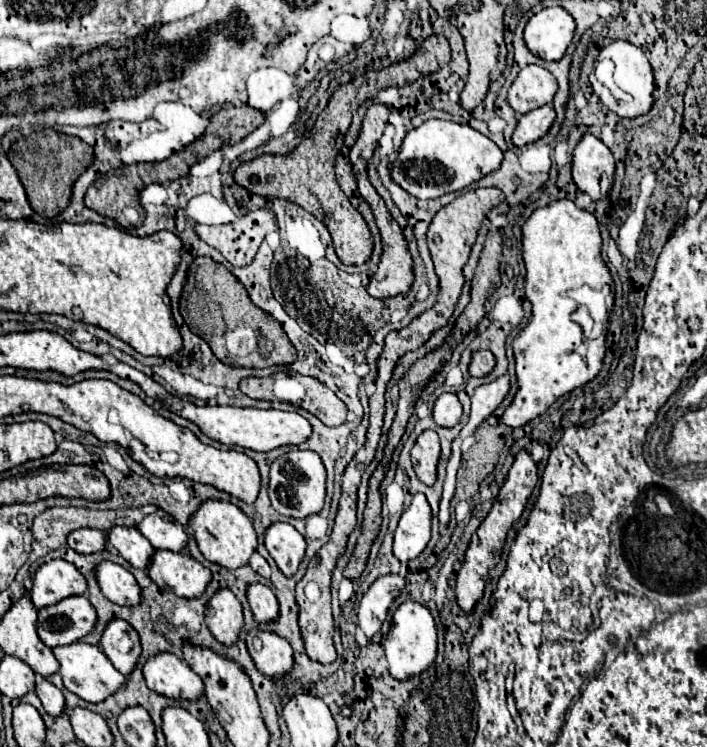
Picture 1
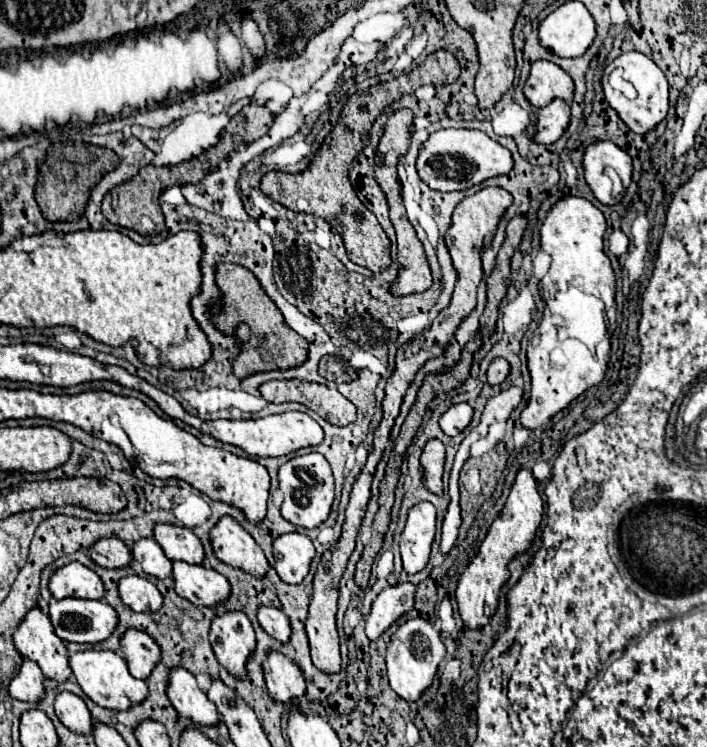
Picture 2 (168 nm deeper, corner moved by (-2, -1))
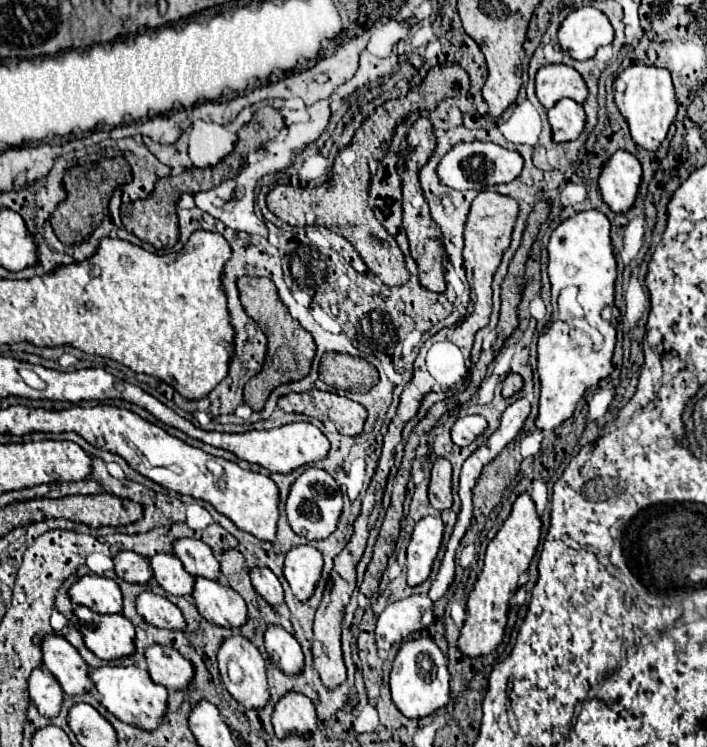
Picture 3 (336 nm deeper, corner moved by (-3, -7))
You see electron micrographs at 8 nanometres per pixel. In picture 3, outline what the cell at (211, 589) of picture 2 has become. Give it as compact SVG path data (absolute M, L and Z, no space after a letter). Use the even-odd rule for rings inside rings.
M195 577L191 597L197 611L209 623L221 627L241 627L247 621L247 607L243 597L235 589L225 587L219 581Z

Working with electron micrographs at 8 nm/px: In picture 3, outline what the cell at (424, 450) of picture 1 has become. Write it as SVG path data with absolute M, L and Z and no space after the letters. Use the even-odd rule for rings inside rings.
M443 457L435 459L431 469L431 481L429 481L429 499L431 505L439 511L445 511L451 507L451 463Z

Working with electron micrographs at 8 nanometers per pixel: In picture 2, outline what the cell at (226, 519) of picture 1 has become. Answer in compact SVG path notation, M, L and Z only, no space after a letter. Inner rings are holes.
M222 517L210 531L214 553L220 561L238 567L252 577L262 579L268 571L268 561L248 531L232 517Z

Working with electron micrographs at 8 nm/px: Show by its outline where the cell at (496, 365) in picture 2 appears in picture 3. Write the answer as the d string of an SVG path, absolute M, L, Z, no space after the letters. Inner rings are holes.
M511 373L511 375L507 375L507 377L503 379L503 383L501 383L501 395L503 395L503 397L511 397L511 395L515 395L521 387L523 387L523 379L521 379L517 373Z

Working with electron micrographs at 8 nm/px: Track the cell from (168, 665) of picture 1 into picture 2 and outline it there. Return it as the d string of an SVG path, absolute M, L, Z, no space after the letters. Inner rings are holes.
M174 669L170 673L168 683L168 697L174 705L174 709L194 721L196 725L210 725L216 727L220 723L220 715L212 701L208 701L206 693L200 691L194 675L186 669Z

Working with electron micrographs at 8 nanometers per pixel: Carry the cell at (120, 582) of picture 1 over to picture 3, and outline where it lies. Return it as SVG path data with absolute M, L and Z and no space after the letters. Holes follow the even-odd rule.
M141 591L135 599L137 613L151 625L161 629L183 629L185 619L177 605L173 605L169 599L155 595L151 591Z

